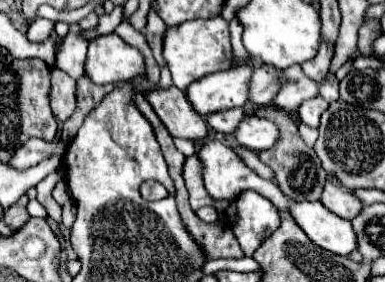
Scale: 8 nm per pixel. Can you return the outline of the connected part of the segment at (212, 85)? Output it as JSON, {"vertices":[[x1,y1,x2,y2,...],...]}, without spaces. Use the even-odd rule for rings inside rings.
{"vertices":[[234,18,229,23,231,35,231,45,234,48,234,58,236,58,236,66,224,72,214,72,210,76,200,78,198,82,192,82,188,86,188,90,184,92,190,106,194,108,194,112,198,112,202,118,206,118,212,112,220,112,220,110,228,110,228,108,236,108,236,106,244,106,248,100,248,80,254,72,254,62,252,58,246,54,246,48,242,43,243,26,240,26,238,18]]}

